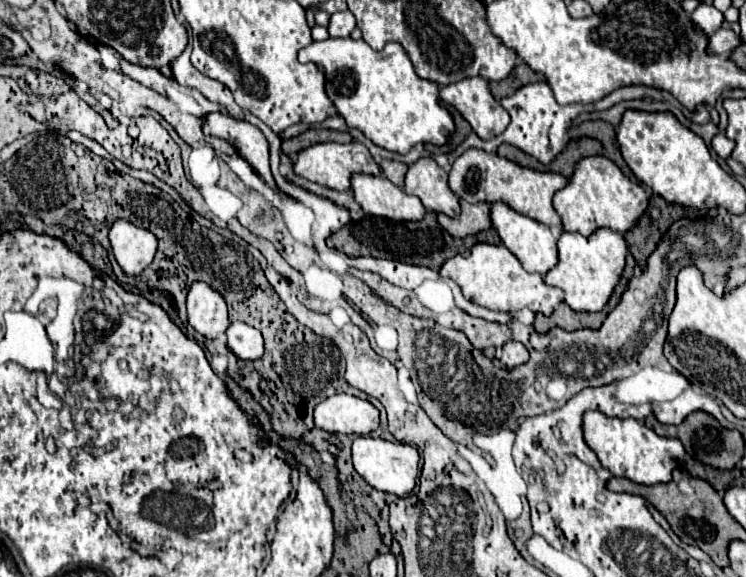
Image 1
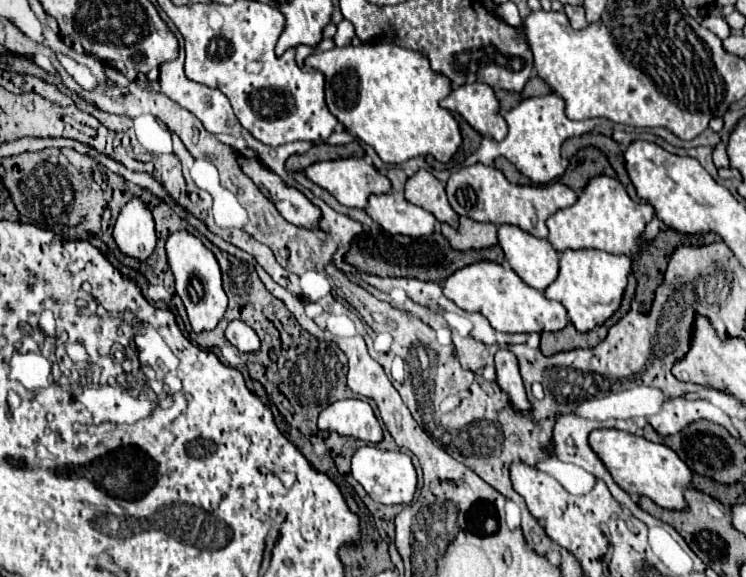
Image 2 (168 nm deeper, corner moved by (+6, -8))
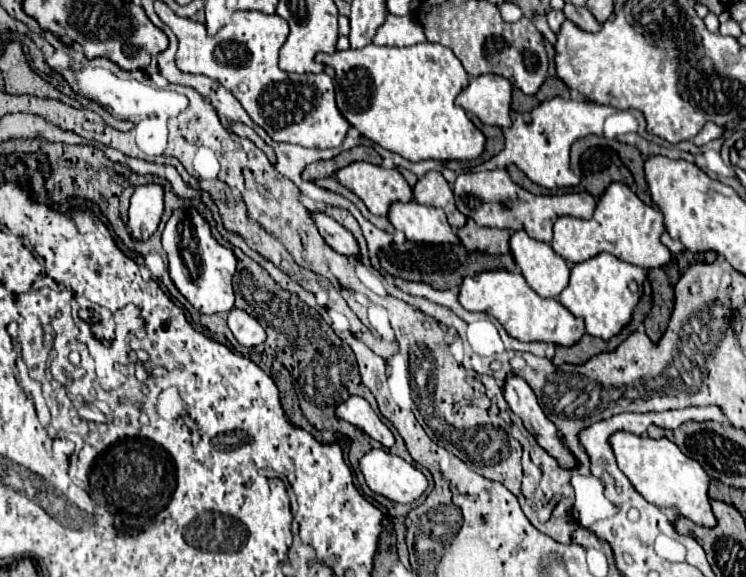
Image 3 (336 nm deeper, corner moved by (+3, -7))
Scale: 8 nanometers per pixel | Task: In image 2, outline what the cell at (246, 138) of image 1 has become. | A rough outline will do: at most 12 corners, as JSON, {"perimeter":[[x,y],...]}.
{"perimeter":[[254,159],[244,173],[286,221],[318,229],[322,213],[302,191],[286,185]]}

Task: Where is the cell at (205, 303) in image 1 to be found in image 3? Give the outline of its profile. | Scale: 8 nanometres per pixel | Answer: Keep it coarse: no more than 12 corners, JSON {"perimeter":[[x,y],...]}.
{"perimeter":[[195,208],[163,230],[169,274],[201,314],[233,308],[235,254]]}

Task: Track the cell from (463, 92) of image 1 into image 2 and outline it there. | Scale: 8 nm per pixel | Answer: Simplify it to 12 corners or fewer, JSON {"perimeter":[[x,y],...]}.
{"perimeter":[[462,85],[440,105],[502,141],[508,125],[490,85]]}

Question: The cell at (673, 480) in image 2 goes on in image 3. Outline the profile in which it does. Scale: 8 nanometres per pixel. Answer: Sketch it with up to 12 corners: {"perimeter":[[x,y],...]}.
{"perimeter":[[615,432],[619,470],[651,504],[715,526],[709,476],[671,440]]}

